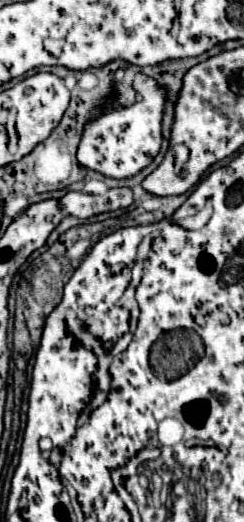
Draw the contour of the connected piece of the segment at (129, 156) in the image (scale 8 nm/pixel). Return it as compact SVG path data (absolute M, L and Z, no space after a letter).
M138 72L134 76L136 92L142 96L138 108L112 108L102 114L102 118L84 126L84 136L78 146L78 162L84 168L96 170L108 178L124 180L142 172L162 146L162 116L168 92L154 78Z

